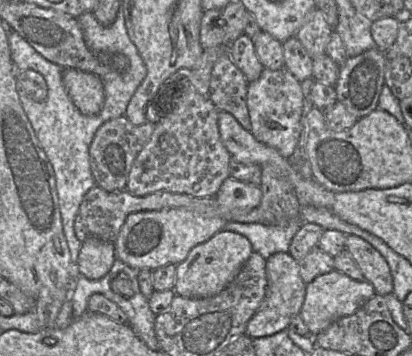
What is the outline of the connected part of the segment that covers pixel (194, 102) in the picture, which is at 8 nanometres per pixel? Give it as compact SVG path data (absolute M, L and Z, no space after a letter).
M177 81L175 89L179 89L178 97L171 104L165 105L170 111L155 125L148 143L142 148L133 162L129 173L126 190L135 196L146 196L155 192L171 192L186 194L197 198L215 197L222 183L230 177L229 164L231 154L223 145L218 130L218 113L207 96L200 94L187 81Z

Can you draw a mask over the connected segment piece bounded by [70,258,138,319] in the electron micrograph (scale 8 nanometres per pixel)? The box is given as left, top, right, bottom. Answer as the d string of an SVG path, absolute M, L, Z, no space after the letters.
M118 258L114 261L114 264L110 271L101 279L89 280L84 276L79 276L77 279L77 284L75 290L70 295L70 300L73 304L73 317L79 318L86 311L88 311L88 301L91 295L95 293L100 293L104 295L109 300L115 302L119 307L122 303L122 297L115 293L111 288L111 282L119 274L128 273L137 275L138 270L133 269L121 259Z

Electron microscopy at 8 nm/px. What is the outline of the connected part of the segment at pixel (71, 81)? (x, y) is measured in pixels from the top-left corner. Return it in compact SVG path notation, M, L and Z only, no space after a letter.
M64 68L62 82L74 106L86 116L98 114L105 101L102 79L92 73Z

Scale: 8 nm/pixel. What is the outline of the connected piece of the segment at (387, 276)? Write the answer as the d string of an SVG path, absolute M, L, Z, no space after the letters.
M347 235L345 248L363 273L364 279L372 284L376 294L393 294L393 278L385 258L367 241L356 235Z

